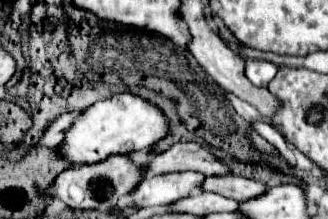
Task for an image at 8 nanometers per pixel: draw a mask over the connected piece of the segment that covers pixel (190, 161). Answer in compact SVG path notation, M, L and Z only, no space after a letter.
M198 142L174 144L170 150L160 152L152 160L148 160L146 170L152 170L154 174L186 172L186 170L202 172L206 176L226 176L226 174L230 174L230 166L224 160L218 160L214 154L210 154Z

